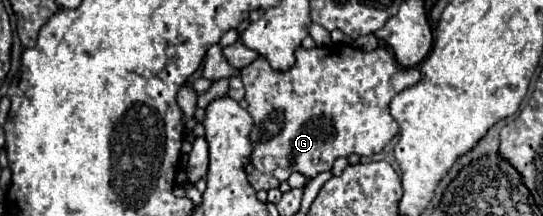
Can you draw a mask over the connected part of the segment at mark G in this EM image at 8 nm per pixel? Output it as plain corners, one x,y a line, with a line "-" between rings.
350,45
314,49
298,47
294,55
296,63
288,71
272,69
266,57
258,57
254,63
242,69
242,83
246,89
244,99
248,103
248,113
254,119
252,163
256,169
248,181
256,191
268,191
284,181
284,177
278,177
276,169
268,167
268,159
274,159
286,175
298,171
306,179
314,179
318,173
330,171
338,157
348,157
352,153
370,157
380,153
384,145
398,133
398,123
390,115
390,101
394,93
400,93
402,89
420,81
420,71
416,67
398,65
396,57
386,47
378,47
374,51
362,51

